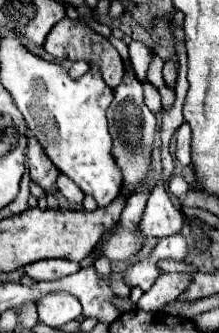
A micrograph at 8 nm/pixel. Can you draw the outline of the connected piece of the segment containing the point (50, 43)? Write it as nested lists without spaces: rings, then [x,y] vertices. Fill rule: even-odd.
[[[69,18],[59,20],[59,22],[51,28],[51,32],[47,34],[47,38],[45,38],[45,42],[43,42],[43,48],[45,48],[51,56],[55,56],[55,58],[59,58],[59,60],[97,62],[97,64],[101,66],[101,72],[103,72],[105,82],[107,82],[111,88],[115,88],[117,84],[121,84],[121,78],[123,78],[123,60],[121,60],[121,56],[117,54],[115,46],[109,44],[101,34],[97,34],[97,32],[93,32],[89,26],[85,26],[81,20],[69,20]]]

